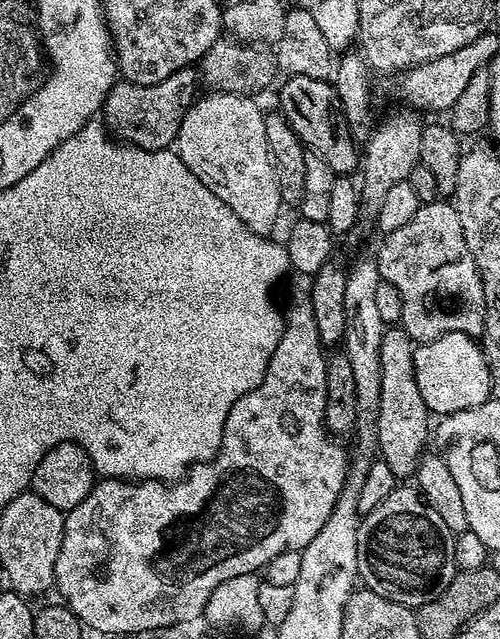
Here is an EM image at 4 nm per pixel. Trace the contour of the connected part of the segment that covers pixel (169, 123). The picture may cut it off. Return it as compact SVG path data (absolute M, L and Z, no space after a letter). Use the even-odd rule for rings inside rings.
M195 68L173 72L173 76L169 76L169 80L161 80L161 84L142 86L120 81L103 101L101 121L111 137L120 143L141 150L166 150L176 145L181 120L187 107L196 101L195 89L200 89L200 86L201 75Z

